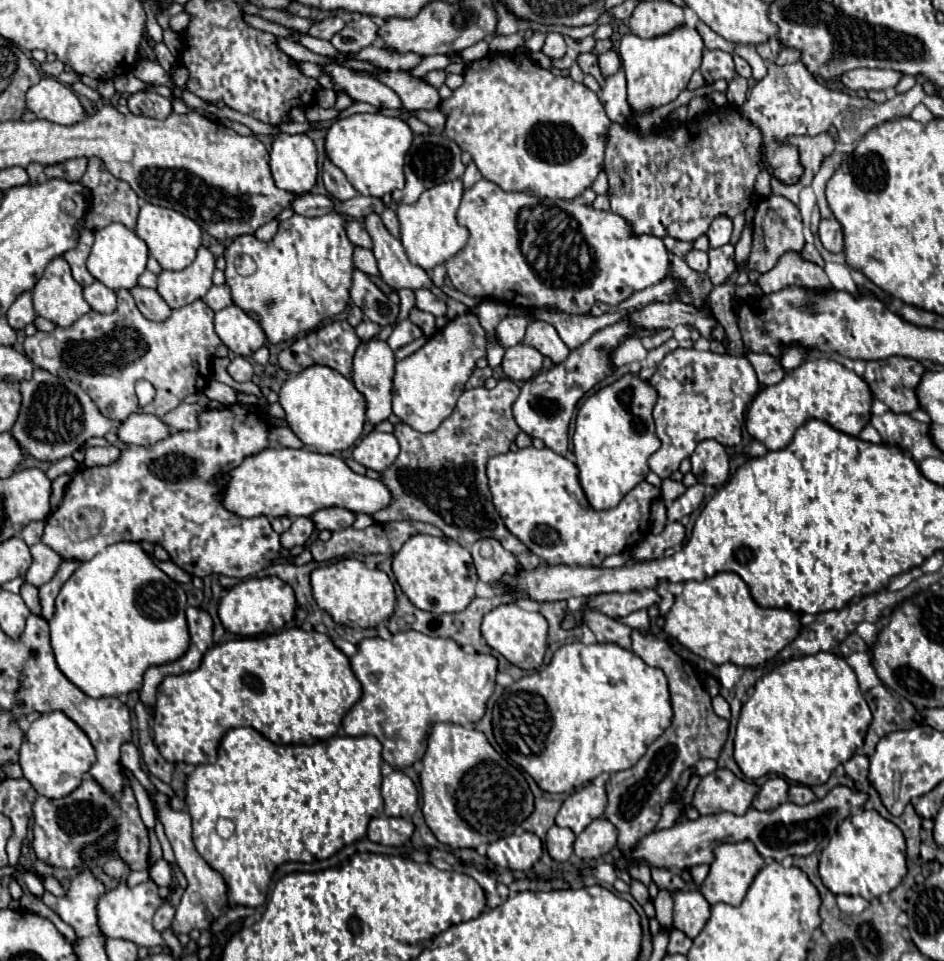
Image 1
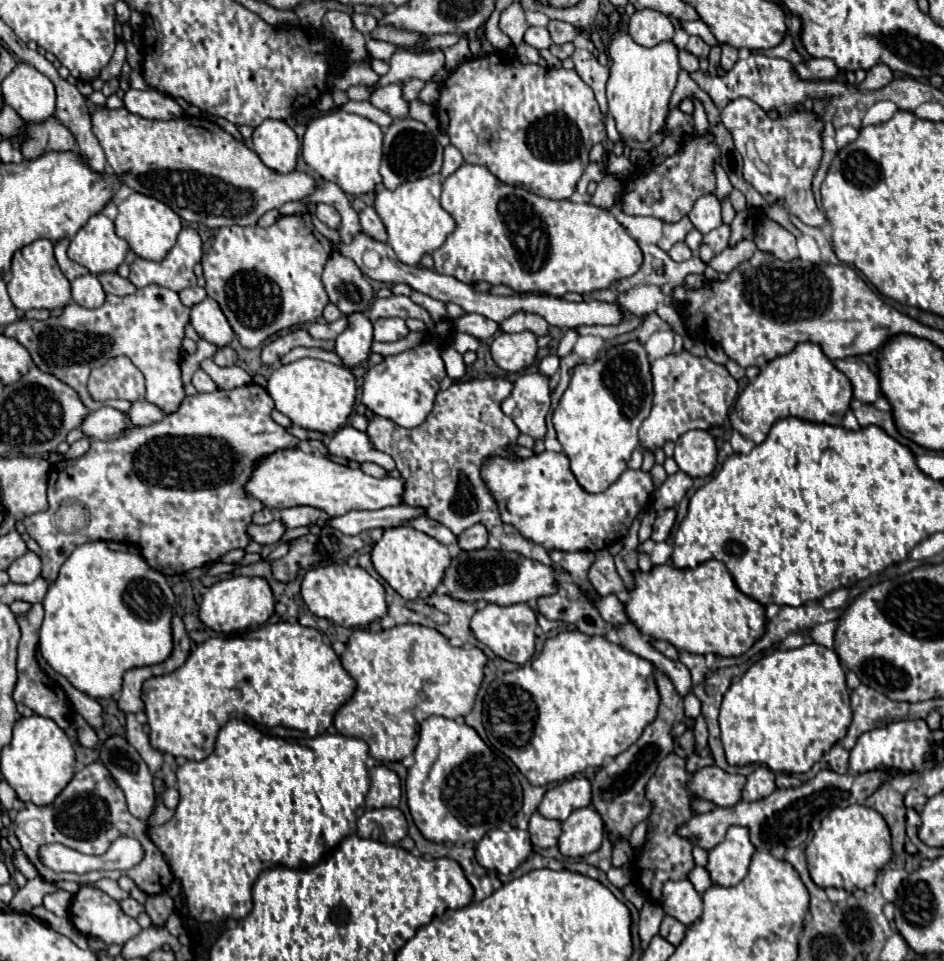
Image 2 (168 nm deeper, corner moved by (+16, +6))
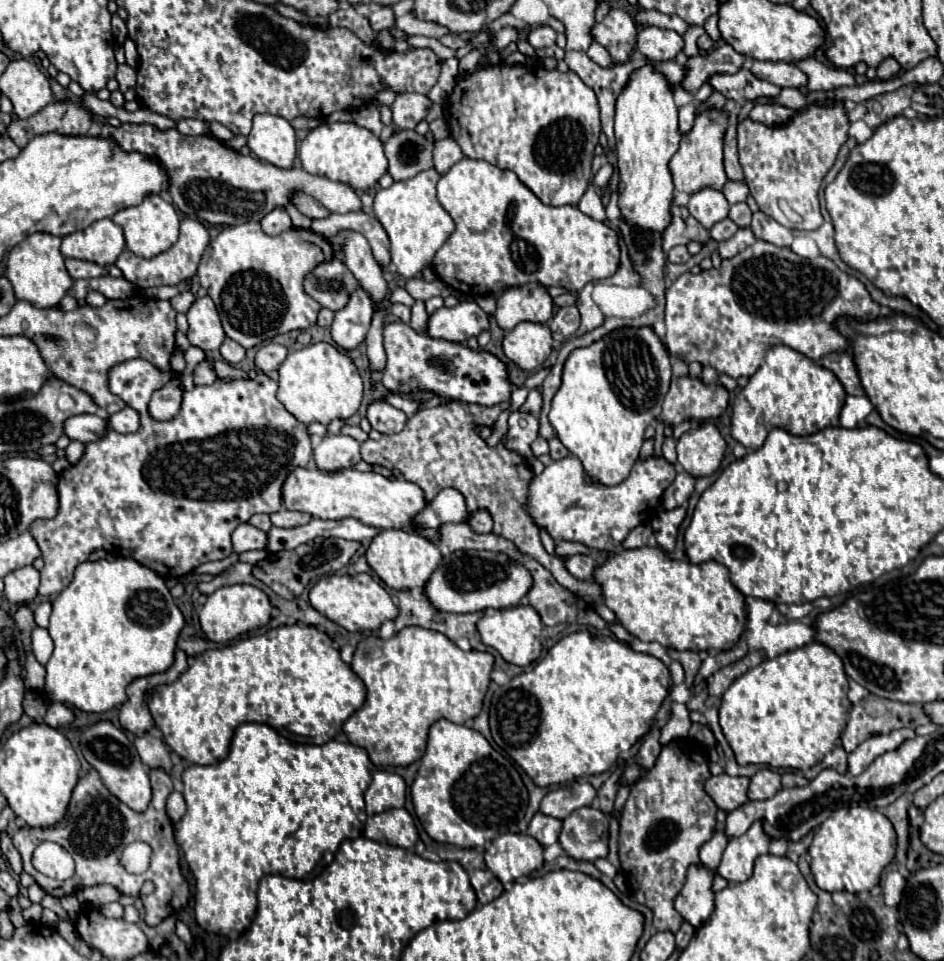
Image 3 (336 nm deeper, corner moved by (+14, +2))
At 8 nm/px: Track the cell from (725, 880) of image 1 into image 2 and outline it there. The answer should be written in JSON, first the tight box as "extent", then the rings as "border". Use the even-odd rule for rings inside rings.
{"extent":[706,827,756,887],"border":[[[730,827],[726,839],[710,851],[706,869],[716,885],[722,887],[738,885],[748,873],[748,865],[754,851],[756,849],[750,843],[748,829]]]}

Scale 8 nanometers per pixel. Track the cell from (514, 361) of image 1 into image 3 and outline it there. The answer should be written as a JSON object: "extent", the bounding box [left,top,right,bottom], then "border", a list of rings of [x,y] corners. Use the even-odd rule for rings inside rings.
{"extent":[504,321,552,371],"border":[[[524,321],[504,335],[504,355],[524,371],[542,365],[552,353],[552,335],[546,325]]]}

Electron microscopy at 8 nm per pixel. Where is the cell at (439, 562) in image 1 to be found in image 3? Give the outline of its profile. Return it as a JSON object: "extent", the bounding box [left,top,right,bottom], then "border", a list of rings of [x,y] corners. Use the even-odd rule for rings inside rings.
{"extent":[366,529,442,591],"border":[[[390,529],[378,533],[368,551],[366,551],[366,561],[372,567],[372,571],[390,587],[396,591],[404,589],[414,589],[414,587],[424,587],[432,573],[436,571],[438,563],[442,559],[442,553],[436,543],[430,539],[418,535],[418,533],[408,533],[402,529]]]}

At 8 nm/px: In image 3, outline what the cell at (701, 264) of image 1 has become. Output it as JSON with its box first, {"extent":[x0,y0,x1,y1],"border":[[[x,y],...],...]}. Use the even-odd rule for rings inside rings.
{"extent":[668,245,690,263],"border":[[[678,245],[678,247],[674,247],[670,253],[668,253],[668,261],[670,263],[686,263],[686,261],[690,261],[690,253],[688,253],[688,249],[686,249],[686,245]]]}

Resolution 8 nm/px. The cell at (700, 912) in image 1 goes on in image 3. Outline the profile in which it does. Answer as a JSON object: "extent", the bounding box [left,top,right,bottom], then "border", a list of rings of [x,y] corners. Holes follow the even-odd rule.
{"extent":[674,865,714,927],"border":[[[698,865],[698,869],[688,869],[686,883],[674,899],[676,911],[694,927],[700,927],[708,921],[714,911],[714,893],[712,893],[712,873]]]}

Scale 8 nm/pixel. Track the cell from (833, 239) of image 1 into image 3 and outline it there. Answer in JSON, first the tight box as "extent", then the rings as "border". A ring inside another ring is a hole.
{"extent":[738,105,850,231],"border":[[[814,105],[806,113],[796,115],[790,123],[780,125],[780,127],[768,127],[764,123],[752,121],[750,117],[740,121],[738,123],[740,165],[744,169],[744,177],[746,177],[750,195],[756,199],[760,211],[790,229],[804,229],[804,231],[818,229],[822,225],[822,215],[820,215],[820,205],[818,205],[818,189],[820,189],[824,175],[836,161],[840,145],[848,139],[848,125],[850,123],[846,121],[846,111],[842,105],[832,105],[832,107],[816,107]],[[786,203],[794,211],[792,217],[786,215],[786,211],[782,209],[782,207],[786,207]]]}

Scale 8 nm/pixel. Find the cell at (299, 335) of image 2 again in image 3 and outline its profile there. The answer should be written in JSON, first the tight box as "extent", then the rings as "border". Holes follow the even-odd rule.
{"extent":[256,343,288,373],"border":[[[278,343],[262,345],[256,353],[256,367],[262,369],[264,373],[270,373],[282,365],[286,355],[288,355],[288,349],[284,345],[278,345]]]}

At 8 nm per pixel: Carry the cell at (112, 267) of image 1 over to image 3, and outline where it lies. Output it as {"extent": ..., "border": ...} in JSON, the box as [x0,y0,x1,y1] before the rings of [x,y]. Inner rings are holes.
{"extent":[62,219,126,267],"border":[[[100,219],[84,231],[76,231],[62,239],[62,255],[82,261],[92,261],[102,267],[116,263],[126,241],[122,227],[112,219]]]}

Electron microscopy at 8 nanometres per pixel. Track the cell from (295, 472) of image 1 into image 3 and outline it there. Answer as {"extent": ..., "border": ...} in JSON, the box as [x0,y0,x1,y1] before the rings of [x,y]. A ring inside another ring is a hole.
{"extent":[282,467,438,543],"border":[[[296,467],[296,469],[292,469],[292,473],[286,477],[286,481],[284,481],[284,485],[282,485],[282,503],[284,503],[284,507],[290,509],[290,511],[304,511],[304,513],[310,513],[312,517],[318,517],[318,519],[346,519],[346,517],[356,517],[358,521],[362,521],[362,523],[366,523],[366,525],[372,525],[372,527],[378,527],[378,529],[404,529],[404,531],[416,531],[416,533],[428,537],[430,541],[438,543],[438,531],[436,531],[436,529],[424,529],[424,531],[414,529],[414,525],[412,525],[412,517],[414,517],[418,511],[422,511],[422,509],[426,507],[426,501],[424,501],[424,493],[422,493],[422,489],[420,489],[418,485],[406,481],[406,479],[388,481],[386,477],[382,477],[382,475],[378,475],[378,473],[372,473],[372,471],[370,471],[370,473],[362,473],[362,471],[356,471],[356,469],[340,469],[340,471],[326,473],[326,471],[320,471],[318,467]]]}

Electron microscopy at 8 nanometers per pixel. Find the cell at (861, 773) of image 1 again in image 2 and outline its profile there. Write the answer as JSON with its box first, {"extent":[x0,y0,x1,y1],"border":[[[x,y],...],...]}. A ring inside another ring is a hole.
{"extent":[826,743,848,773],"border":[[[836,743],[828,753],[826,753],[826,761],[830,765],[832,771],[836,773],[848,773],[848,751]]]}

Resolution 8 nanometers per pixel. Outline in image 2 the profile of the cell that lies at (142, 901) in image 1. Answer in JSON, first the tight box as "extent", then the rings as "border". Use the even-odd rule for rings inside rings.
{"extent":[70,887,142,945],"border":[[[82,887],[74,899],[72,899],[72,905],[70,905],[70,921],[72,925],[84,933],[86,937],[98,937],[102,939],[106,945],[124,945],[128,939],[136,937],[142,927],[136,923],[136,919],[128,917],[122,913],[120,905],[116,905],[118,901],[114,901],[112,897],[108,897],[106,893],[102,893],[100,889],[94,889],[94,887]]]}

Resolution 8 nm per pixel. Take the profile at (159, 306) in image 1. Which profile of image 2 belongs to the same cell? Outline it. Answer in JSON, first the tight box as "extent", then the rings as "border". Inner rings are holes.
{"extent":[98,273,136,295],"border":[[[100,273],[98,281],[102,283],[106,293],[114,293],[114,295],[132,295],[132,293],[136,293],[136,287],[132,285],[132,281],[120,277],[118,273]]]}

